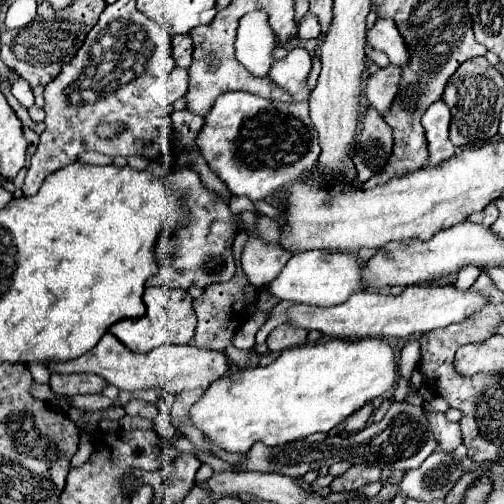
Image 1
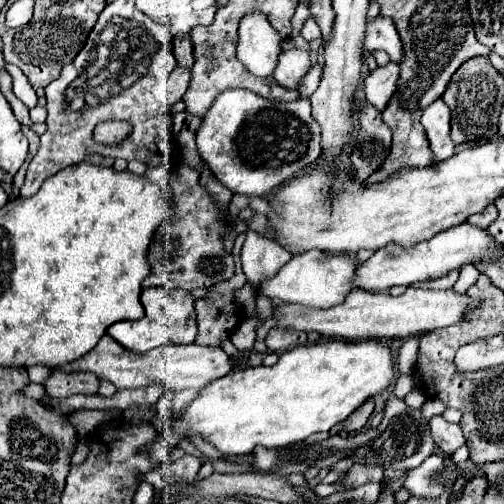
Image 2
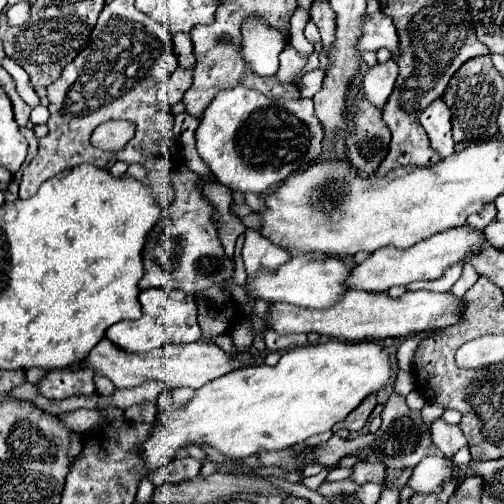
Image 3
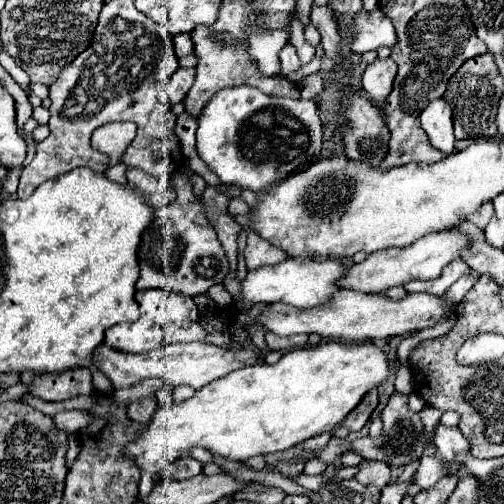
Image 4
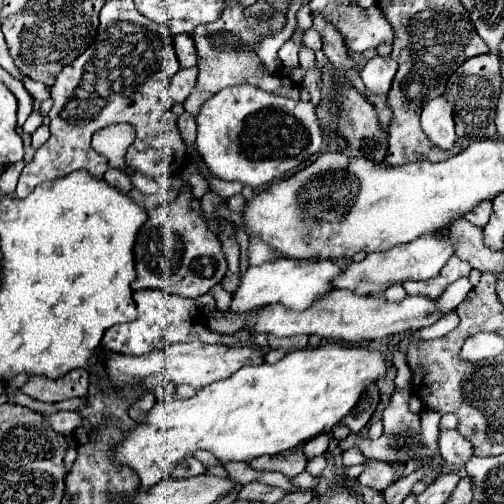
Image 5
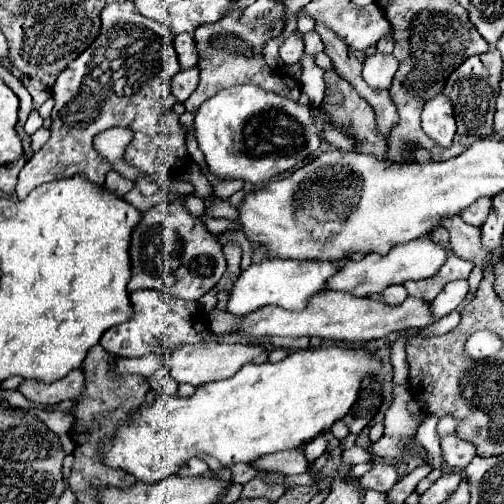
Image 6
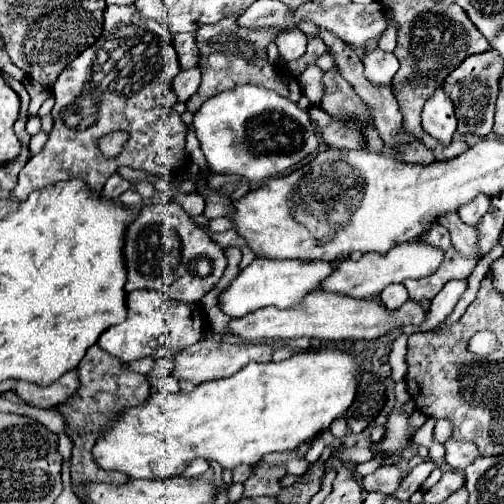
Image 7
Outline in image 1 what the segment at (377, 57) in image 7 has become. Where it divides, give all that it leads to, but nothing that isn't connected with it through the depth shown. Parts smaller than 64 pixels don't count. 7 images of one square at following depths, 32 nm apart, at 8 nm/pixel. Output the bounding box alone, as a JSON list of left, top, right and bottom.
[366,66,402,116]

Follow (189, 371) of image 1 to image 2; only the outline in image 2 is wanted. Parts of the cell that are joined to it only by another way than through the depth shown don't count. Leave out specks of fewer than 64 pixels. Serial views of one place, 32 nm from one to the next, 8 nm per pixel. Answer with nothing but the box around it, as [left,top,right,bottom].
[52,334,236,392]

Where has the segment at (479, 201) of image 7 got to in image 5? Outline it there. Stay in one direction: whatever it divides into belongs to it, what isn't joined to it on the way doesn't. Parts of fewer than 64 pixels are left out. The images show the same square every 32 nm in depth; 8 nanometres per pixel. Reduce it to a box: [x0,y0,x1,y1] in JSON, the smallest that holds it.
[464,200,492,228]

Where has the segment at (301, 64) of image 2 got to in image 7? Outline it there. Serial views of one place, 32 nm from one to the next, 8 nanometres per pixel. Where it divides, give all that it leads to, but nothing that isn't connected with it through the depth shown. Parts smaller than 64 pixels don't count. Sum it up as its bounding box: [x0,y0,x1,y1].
[276,28,306,62]

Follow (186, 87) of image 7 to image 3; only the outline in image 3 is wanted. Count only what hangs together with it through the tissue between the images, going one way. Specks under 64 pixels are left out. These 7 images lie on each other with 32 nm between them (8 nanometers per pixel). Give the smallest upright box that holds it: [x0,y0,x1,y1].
[166,68,192,104]

